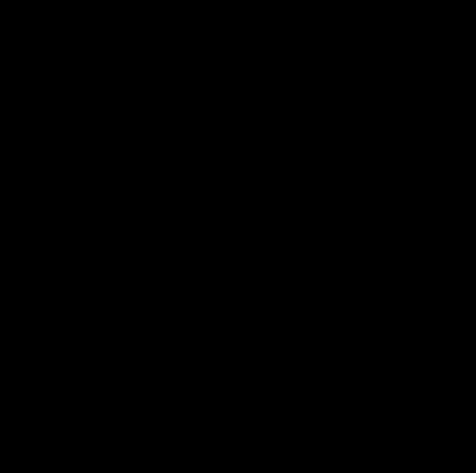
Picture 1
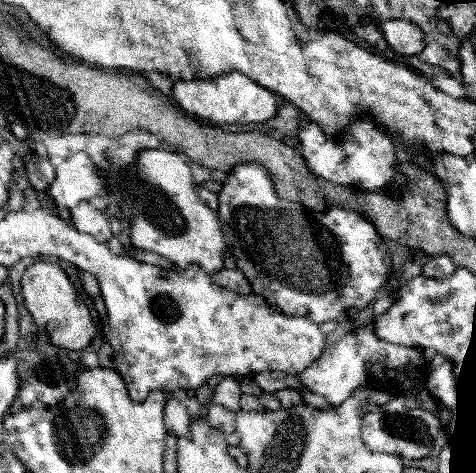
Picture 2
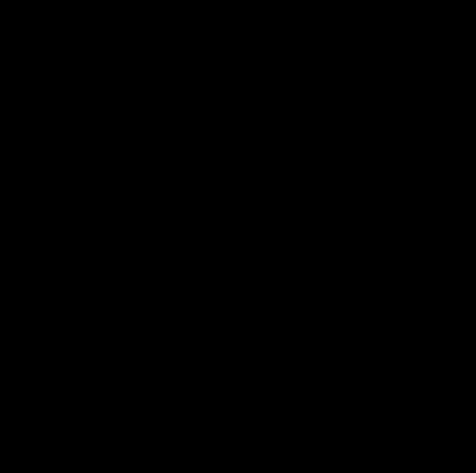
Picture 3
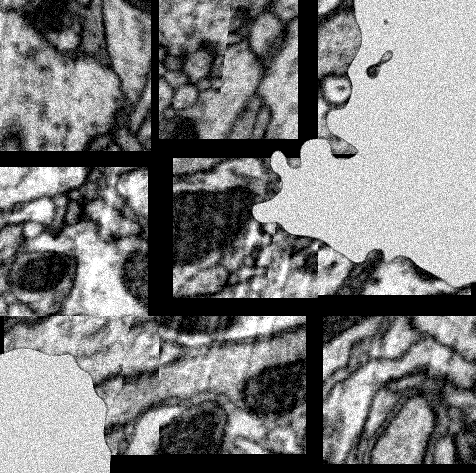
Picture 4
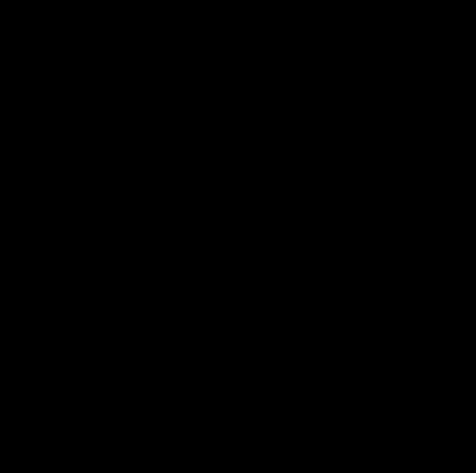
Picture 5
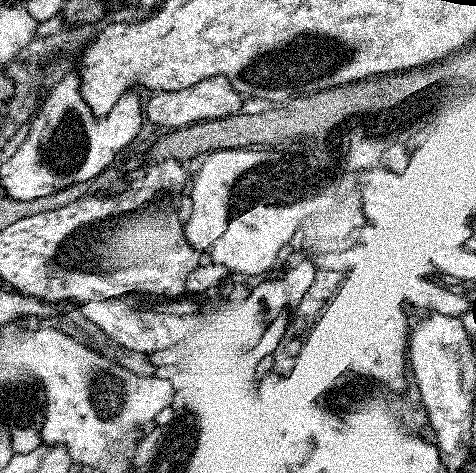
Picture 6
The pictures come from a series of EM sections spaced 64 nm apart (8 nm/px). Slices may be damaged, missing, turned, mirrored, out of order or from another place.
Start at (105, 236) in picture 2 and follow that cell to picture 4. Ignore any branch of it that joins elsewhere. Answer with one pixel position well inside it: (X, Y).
(399, 338)

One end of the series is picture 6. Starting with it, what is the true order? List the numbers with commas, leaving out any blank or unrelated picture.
6, 4, 2

